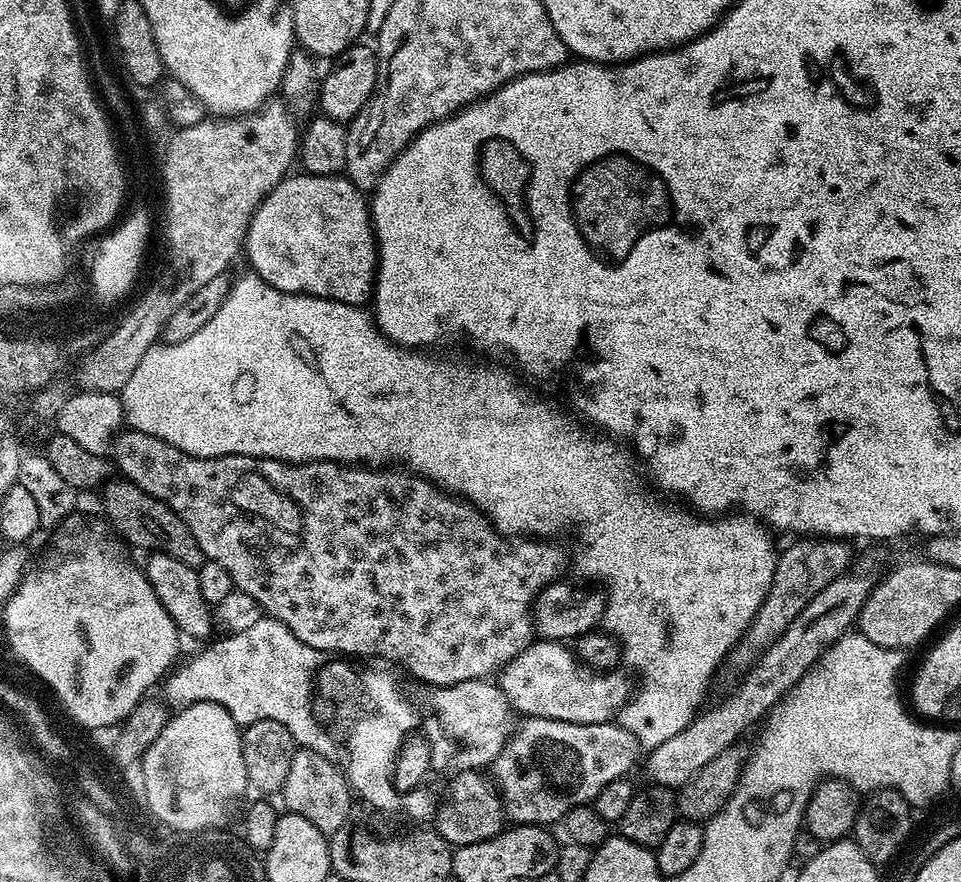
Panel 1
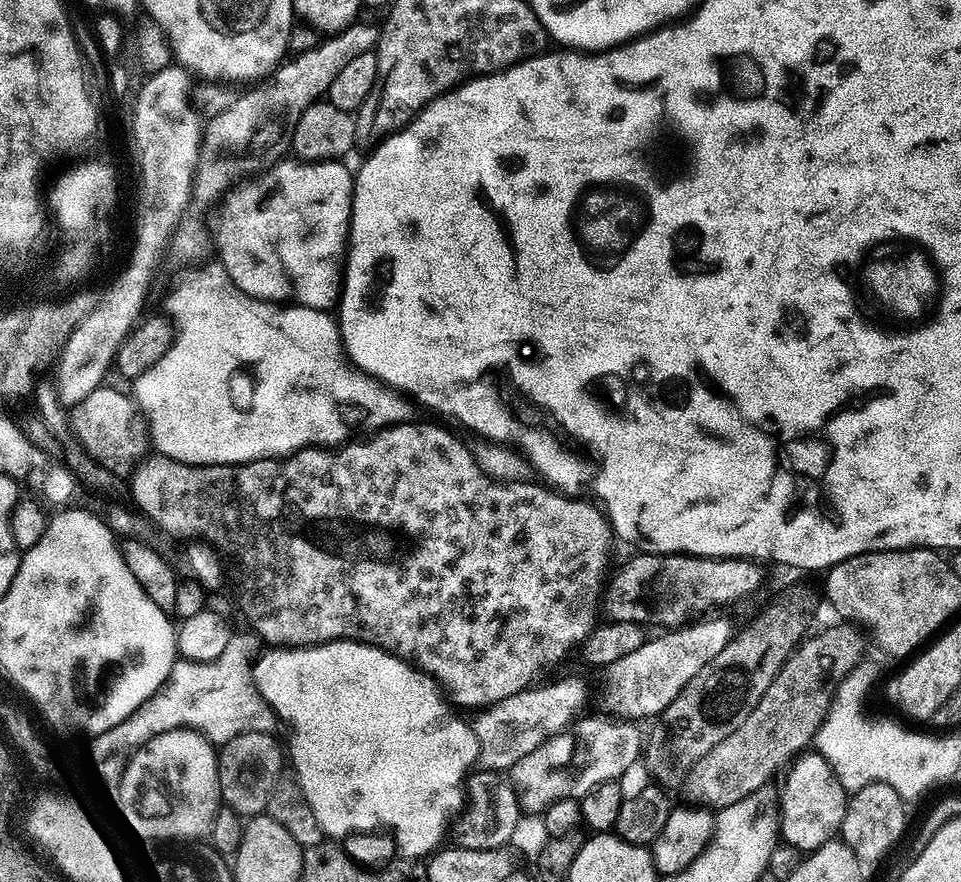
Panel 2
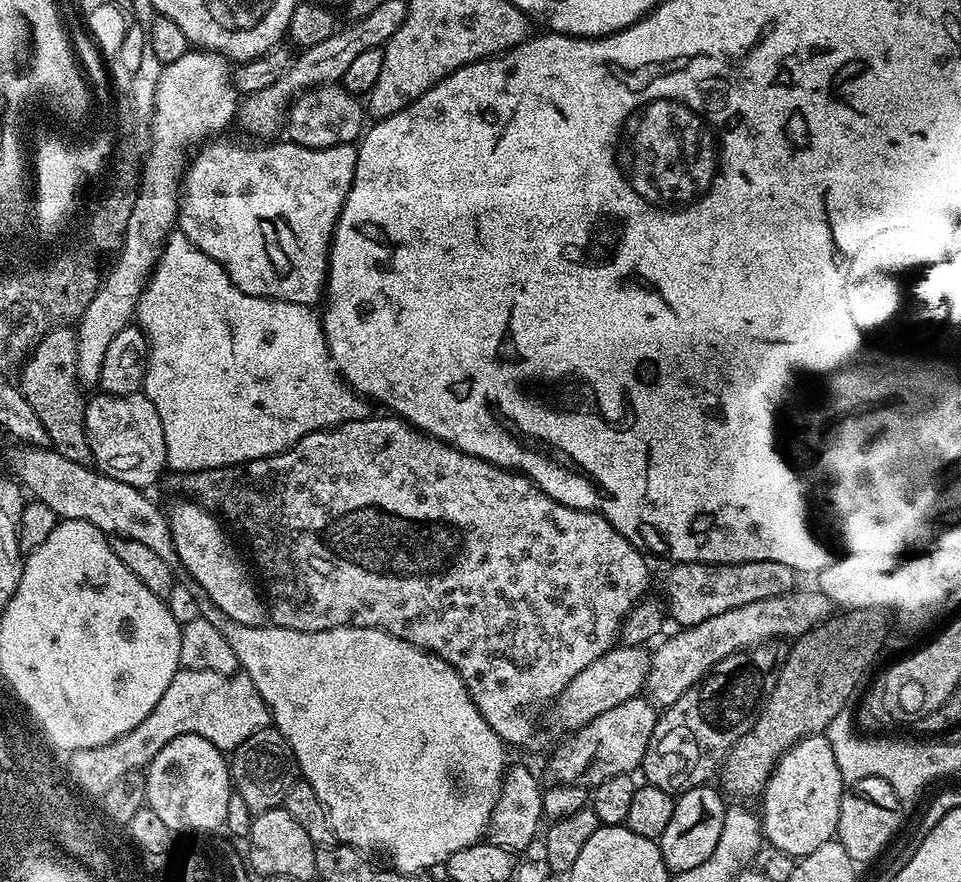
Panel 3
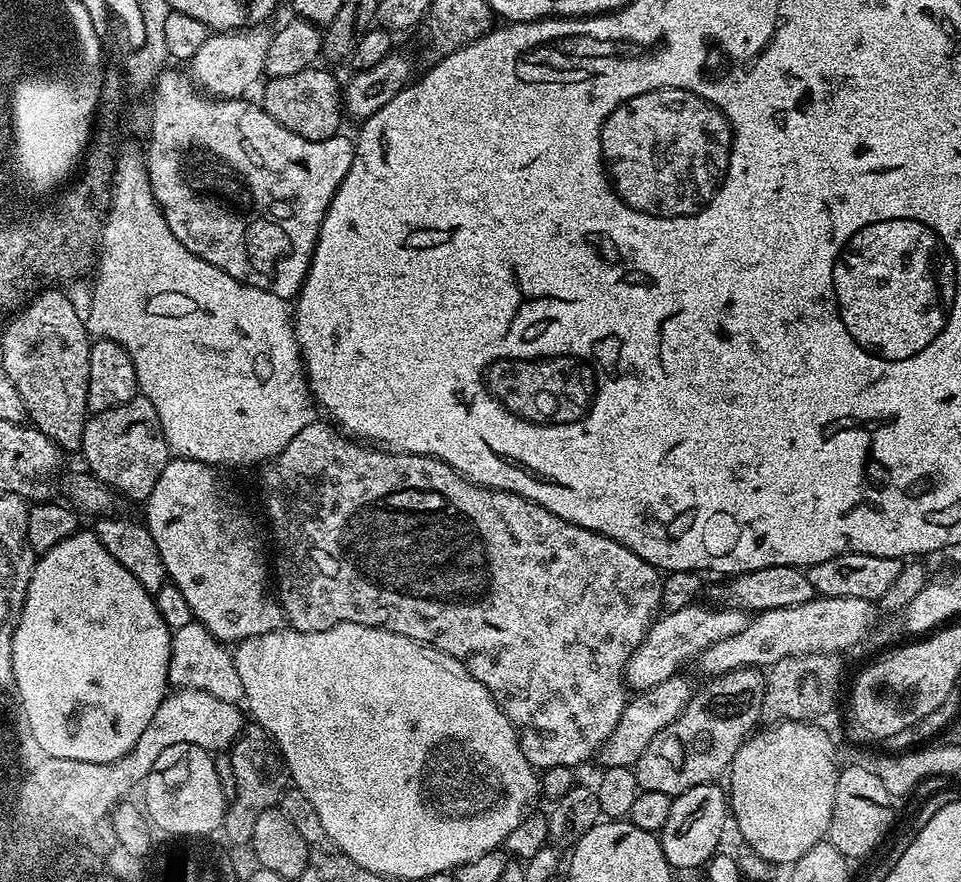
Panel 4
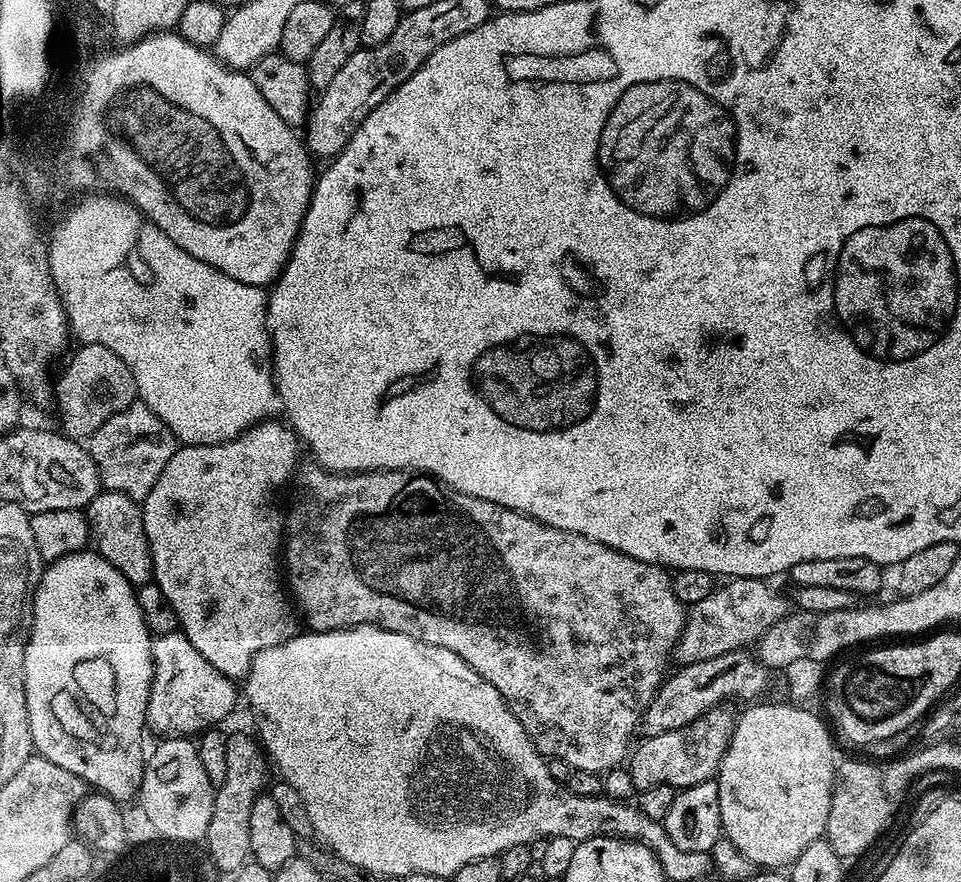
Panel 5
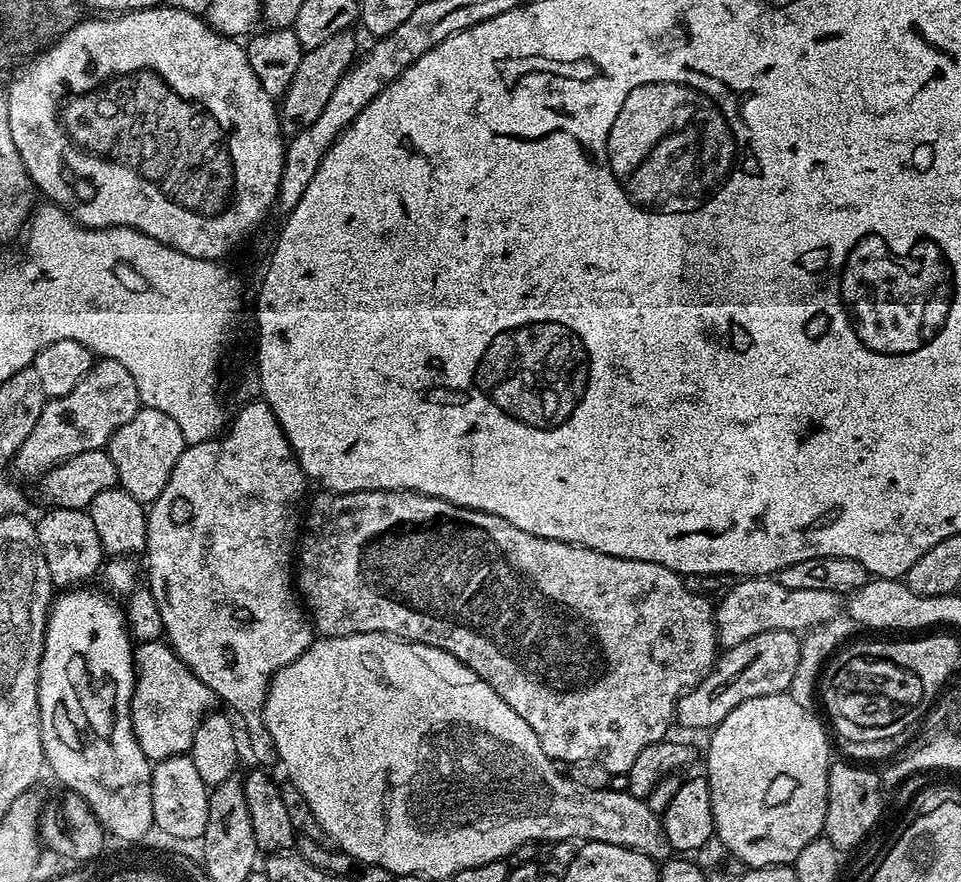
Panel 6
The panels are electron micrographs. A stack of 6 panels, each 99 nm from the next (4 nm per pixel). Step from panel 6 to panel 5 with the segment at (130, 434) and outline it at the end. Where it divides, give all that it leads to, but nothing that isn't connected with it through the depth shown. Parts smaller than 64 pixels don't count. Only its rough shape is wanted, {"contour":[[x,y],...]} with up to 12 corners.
{"contour":[[143,402],[86,447],[107,491],[143,502],[178,441]]}

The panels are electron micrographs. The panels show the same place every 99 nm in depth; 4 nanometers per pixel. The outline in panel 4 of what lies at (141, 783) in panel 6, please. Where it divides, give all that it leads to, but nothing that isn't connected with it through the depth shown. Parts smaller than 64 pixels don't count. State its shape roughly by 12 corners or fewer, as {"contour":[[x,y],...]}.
{"contour":[[78,530],[12,639],[45,757],[113,764],[169,691],[153,593]]}

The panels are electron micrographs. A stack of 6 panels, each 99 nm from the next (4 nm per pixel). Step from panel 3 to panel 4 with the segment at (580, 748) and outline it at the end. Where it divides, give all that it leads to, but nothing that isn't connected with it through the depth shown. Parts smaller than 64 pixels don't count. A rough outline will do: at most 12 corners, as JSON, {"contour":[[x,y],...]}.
{"contour":[[677,674],[636,692],[600,747],[604,768],[632,768],[686,710],[694,684]]}

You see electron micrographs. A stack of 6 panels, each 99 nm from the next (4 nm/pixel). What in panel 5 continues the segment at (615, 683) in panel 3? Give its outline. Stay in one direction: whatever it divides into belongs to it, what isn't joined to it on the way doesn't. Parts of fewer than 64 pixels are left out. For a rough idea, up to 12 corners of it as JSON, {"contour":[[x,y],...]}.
{"contour":[[732,578],[686,612],[683,666],[755,645],[790,612],[767,579]]}

